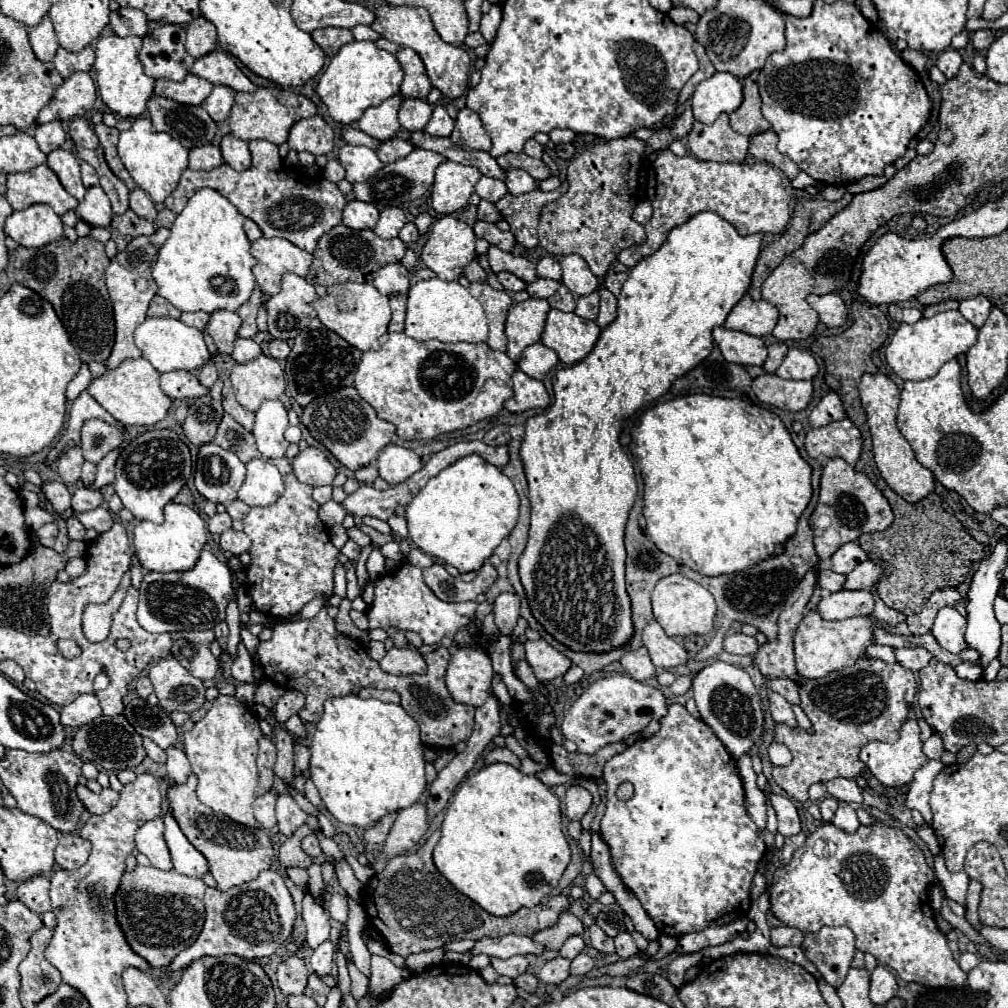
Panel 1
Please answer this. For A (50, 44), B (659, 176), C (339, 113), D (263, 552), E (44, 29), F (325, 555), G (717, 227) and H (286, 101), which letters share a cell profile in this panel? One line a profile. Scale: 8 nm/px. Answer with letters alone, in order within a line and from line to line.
A E
B
C
D F
G
H

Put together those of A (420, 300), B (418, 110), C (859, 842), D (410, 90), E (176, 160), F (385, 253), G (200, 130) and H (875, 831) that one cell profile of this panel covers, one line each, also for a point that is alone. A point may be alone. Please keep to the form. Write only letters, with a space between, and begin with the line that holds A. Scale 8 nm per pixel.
A
B
C H
D
E
F
G

